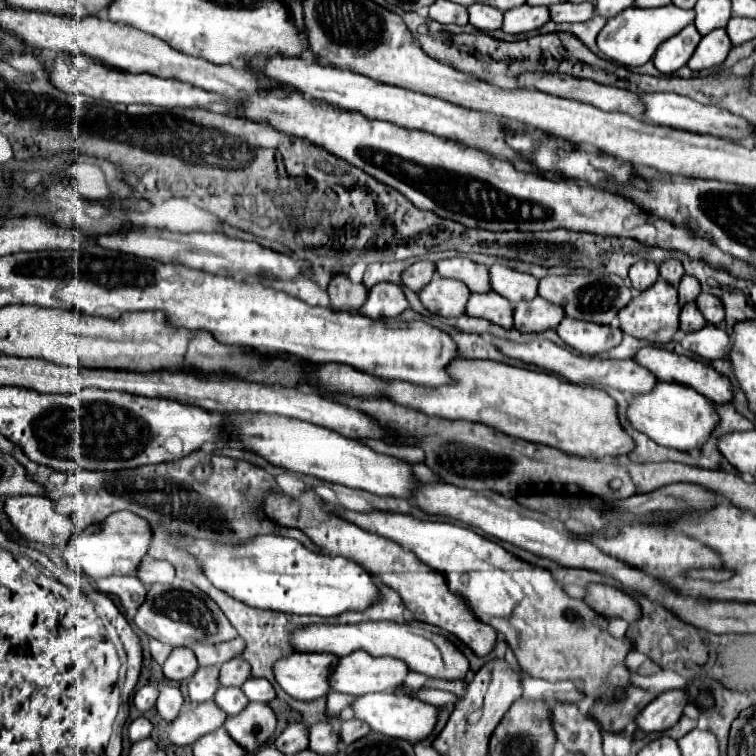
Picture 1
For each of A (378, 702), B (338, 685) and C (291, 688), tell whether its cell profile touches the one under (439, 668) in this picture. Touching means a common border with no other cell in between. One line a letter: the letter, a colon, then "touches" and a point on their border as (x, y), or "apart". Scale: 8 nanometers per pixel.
A: apart
B: touches (377, 656)
C: touches (318, 652)

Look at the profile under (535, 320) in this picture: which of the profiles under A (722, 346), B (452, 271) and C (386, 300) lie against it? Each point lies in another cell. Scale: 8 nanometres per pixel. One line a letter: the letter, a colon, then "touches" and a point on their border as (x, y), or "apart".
A: apart
B: apart
C: apart

